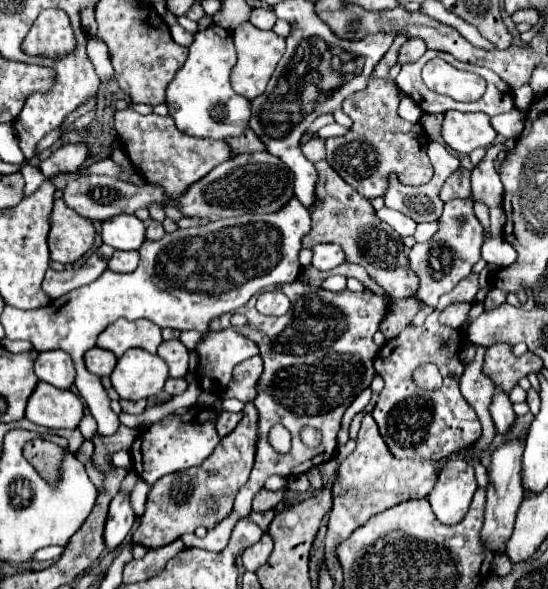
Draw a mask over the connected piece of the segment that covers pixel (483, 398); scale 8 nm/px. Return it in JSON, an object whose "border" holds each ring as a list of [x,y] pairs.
{"border":[[[478,346],[474,360],[466,366],[464,376],[460,380],[460,390],[462,396],[470,402],[470,406],[476,410],[482,426],[484,426],[484,434],[480,436],[480,440],[476,442],[476,458],[482,456],[482,450],[492,442],[494,438],[494,422],[490,418],[488,406],[490,400],[494,396],[494,382],[490,382],[490,378],[486,378],[484,370],[482,370],[482,362],[484,362],[486,348]]]}

